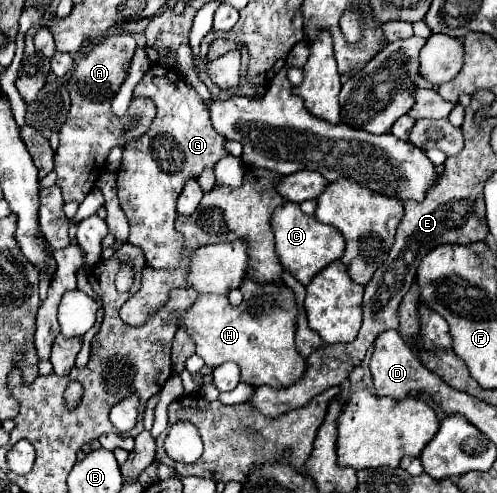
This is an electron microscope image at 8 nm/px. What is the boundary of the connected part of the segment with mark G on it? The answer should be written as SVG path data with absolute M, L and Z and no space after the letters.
M152 65L142 81L134 89L134 97L150 97L156 103L158 115L154 123L150 125L148 133L136 139L134 143L128 143L124 147L124 157L122 165L118 169L118 201L122 211L126 213L126 219L130 223L130 235L128 241L132 245L138 245L150 267L154 269L172 269L180 265L180 255L182 255L182 235L174 229L174 221L178 217L176 213L176 201L186 185L188 179L198 179L198 175L204 169L214 169L214 165L228 155L226 151L226 139L218 135L210 123L210 117L206 115L204 103L198 93L194 93L192 87L184 83L184 79L170 69L164 69L160 65Z

